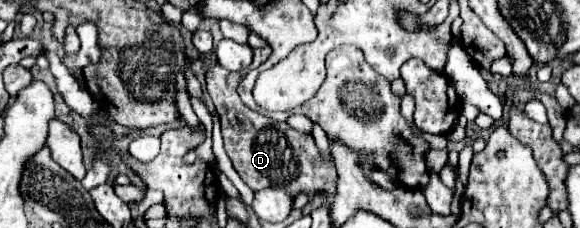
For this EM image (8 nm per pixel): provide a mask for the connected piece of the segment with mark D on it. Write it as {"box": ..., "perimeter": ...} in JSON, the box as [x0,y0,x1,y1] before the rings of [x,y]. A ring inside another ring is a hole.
{"box":[206,63,336,197],"perimeter":[[[218,63],[206,71],[206,87],[222,119],[224,147],[228,157],[232,159],[234,169],[240,173],[242,181],[254,191],[264,187],[280,187],[286,189],[292,197],[296,197],[302,191],[320,193],[322,189],[326,189],[326,193],[334,193],[336,167],[332,163],[326,163],[324,167],[324,161],[318,153],[312,135],[300,133],[292,129],[288,123],[278,123],[242,105],[236,91],[242,77],[244,73],[228,71]]]}

